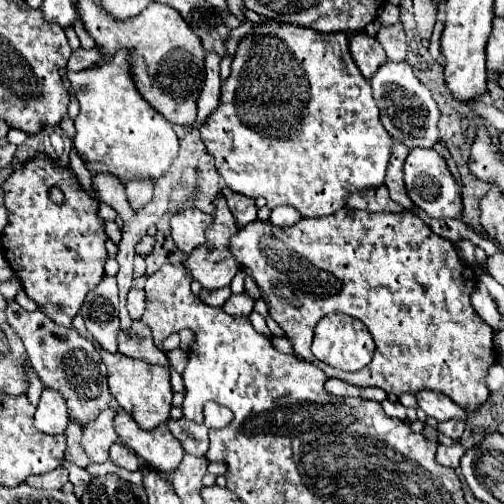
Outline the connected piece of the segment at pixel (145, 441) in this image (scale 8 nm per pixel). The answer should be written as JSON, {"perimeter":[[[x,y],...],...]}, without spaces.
{"perimeter":[[[117,407],[115,417],[115,429],[121,441],[133,449],[139,457],[143,457],[153,469],[161,473],[173,473],[183,457],[181,443],[171,435],[167,425],[159,425],[153,429],[153,433],[145,433],[129,413],[125,413],[121,407]]]}

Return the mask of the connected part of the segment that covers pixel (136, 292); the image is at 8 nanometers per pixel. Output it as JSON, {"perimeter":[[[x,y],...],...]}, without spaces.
{"perimeter":[[[131,289],[127,297],[127,309],[133,321],[139,321],[143,311],[145,311],[145,293],[143,289]]]}

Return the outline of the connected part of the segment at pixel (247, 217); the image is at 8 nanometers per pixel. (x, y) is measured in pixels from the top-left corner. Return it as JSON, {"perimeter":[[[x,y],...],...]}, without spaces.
{"perimeter":[[[227,187],[221,193],[227,199],[227,205],[229,205],[229,209],[231,209],[231,213],[233,213],[235,221],[237,221],[237,227],[245,227],[245,225],[249,225],[249,223],[253,223],[257,219],[257,207],[255,207],[253,199],[237,195]]]}

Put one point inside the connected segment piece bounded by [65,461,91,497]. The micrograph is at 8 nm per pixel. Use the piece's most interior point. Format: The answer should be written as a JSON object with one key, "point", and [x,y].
{"point":[79,477]}

